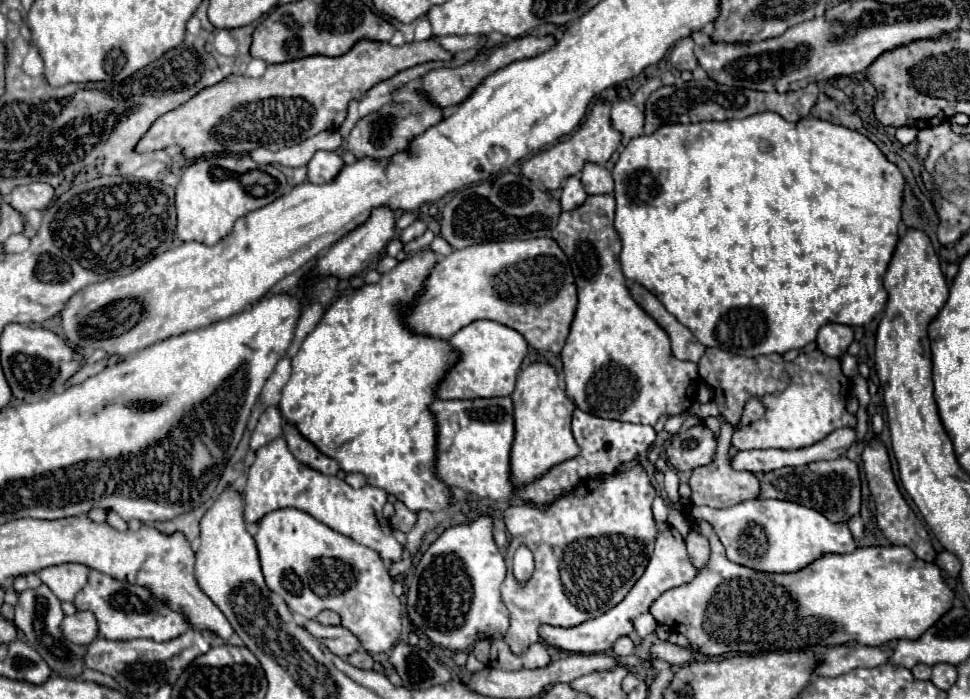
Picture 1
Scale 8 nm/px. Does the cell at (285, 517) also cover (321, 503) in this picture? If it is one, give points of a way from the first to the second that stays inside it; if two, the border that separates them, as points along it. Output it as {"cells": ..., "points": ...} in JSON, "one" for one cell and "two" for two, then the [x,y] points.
{"cells":"two","points":[[258,523],[266,514],[274,510],[297,508],[302,510],[302,512],[307,512],[316,520],[323,522],[332,530],[352,538],[358,544]]}

